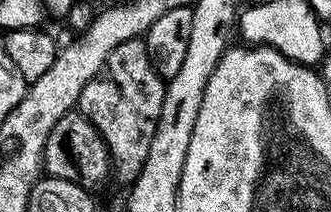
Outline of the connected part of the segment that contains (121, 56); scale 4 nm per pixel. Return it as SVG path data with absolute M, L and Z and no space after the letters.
M143 38L117 44L111 53L109 73L89 80L89 84L81 88L78 113L86 116L105 140L114 177L119 177L124 184L135 181L141 164L145 164L145 156L149 156L149 144L153 141L153 132L157 132L157 116L161 116L166 91L165 80L153 68Z

